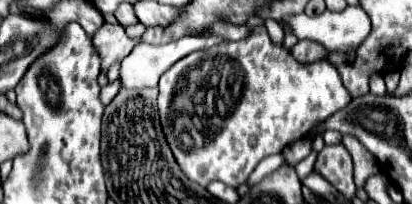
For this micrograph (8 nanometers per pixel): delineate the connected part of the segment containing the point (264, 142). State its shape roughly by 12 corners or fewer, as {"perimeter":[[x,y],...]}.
{"perimeter":[[265,27],[159,79],[191,181],[231,187],[351,101]]}

